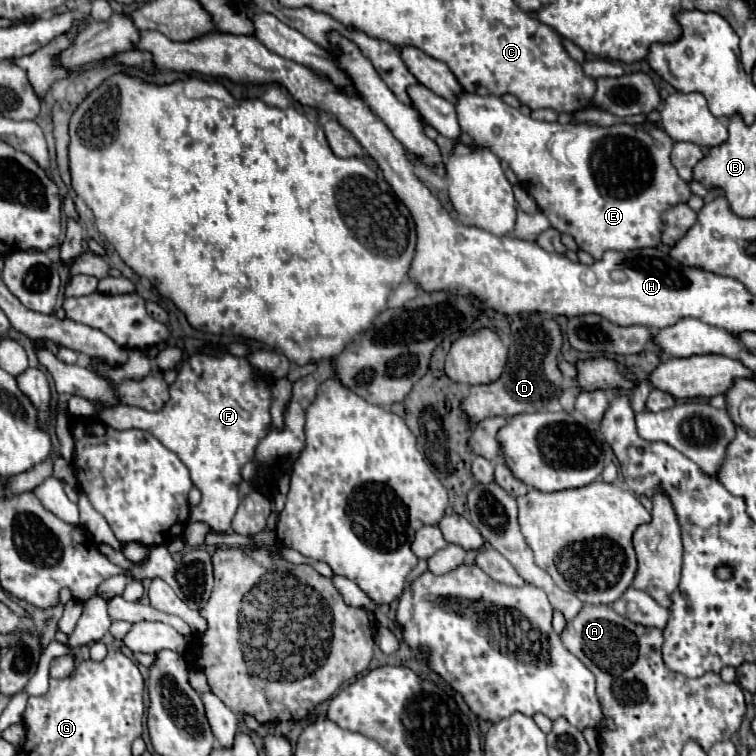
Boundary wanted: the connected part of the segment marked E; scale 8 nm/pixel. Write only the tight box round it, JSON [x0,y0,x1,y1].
[456,91,690,261]

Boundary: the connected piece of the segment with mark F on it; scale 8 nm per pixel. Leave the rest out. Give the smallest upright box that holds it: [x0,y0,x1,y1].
[96,353,272,533]

